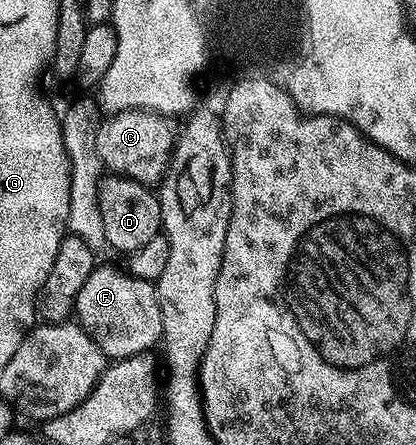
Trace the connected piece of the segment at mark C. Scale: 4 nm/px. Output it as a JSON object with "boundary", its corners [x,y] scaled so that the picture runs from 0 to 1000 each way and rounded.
{"boundary":[[[315,245],[300,254],[272,254],[240,283],[238,339],[252,373],[272,391],[317,398],[365,420],[392,400],[413,369],[413,339],[423,333],[428,290],[389,254],[361,254],[351,245]]]}

